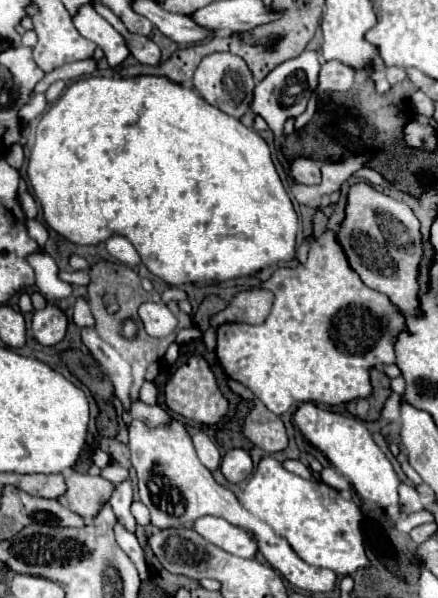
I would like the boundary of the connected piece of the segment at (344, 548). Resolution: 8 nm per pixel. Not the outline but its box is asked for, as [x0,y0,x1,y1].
[242,456,368,576]

